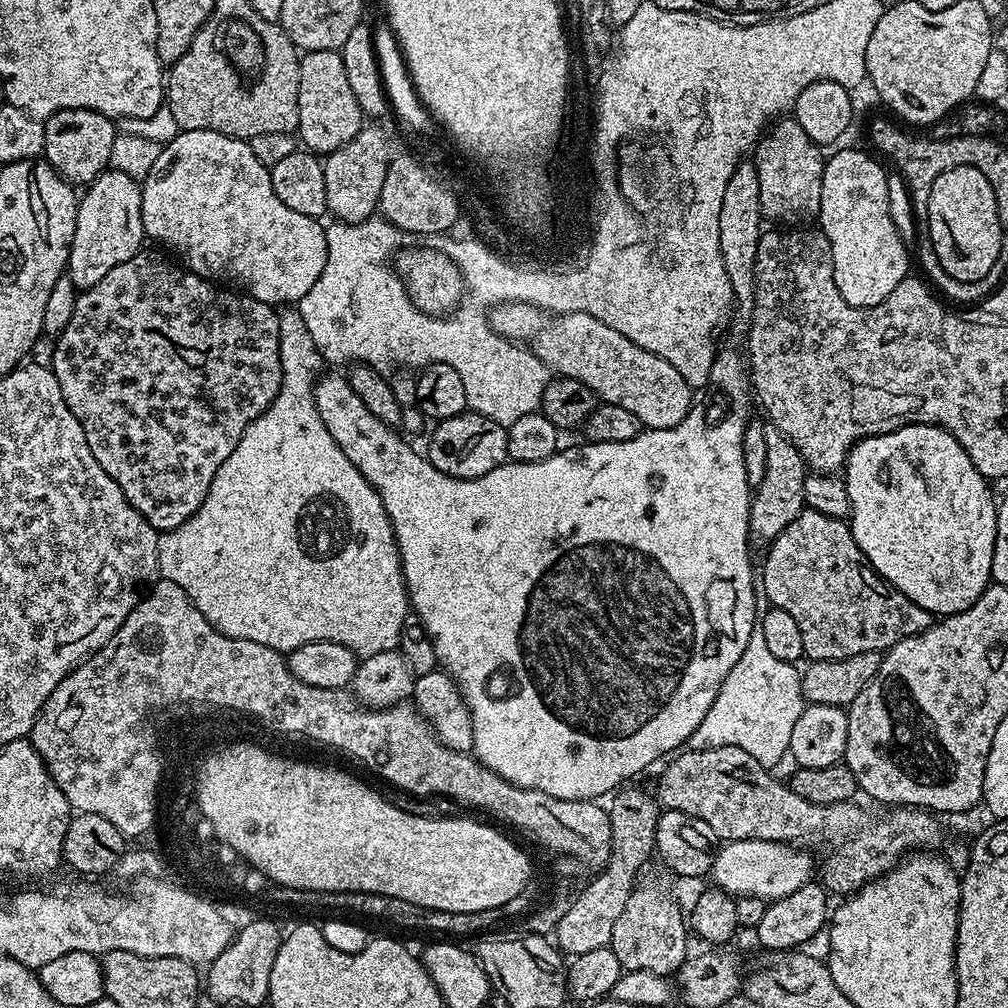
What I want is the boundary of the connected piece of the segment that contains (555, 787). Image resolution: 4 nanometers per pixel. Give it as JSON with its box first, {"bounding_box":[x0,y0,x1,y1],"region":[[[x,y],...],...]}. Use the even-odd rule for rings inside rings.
{"bounding_box":[314,347,758,800],"region":[[[724,347],[717,351],[710,370],[710,383],[706,391],[701,395],[705,396],[701,400],[699,397],[693,403],[692,409],[686,414],[686,418],[682,418],[682,422],[678,422],[678,426],[642,430],[634,438],[630,438],[630,442],[598,442],[597,444],[584,442],[581,443],[581,448],[561,447],[553,456],[546,458],[542,462],[526,462],[525,464],[505,462],[499,464],[494,470],[490,470],[473,480],[463,480],[462,478],[442,474],[442,470],[438,470],[429,462],[427,455],[420,453],[419,456],[396,433],[399,431],[393,425],[374,418],[374,414],[370,414],[370,410],[366,410],[366,406],[362,406],[362,398],[358,398],[358,394],[354,394],[354,390],[349,386],[347,379],[343,375],[324,376],[321,380],[319,377],[314,384],[314,395],[316,397],[316,409],[322,418],[322,422],[326,422],[326,430],[330,430],[330,438],[334,438],[334,442],[338,442],[342,454],[346,454],[346,458],[350,458],[350,462],[354,462],[354,466],[358,466],[362,478],[366,478],[366,482],[370,482],[370,486],[382,498],[382,506],[386,506],[386,514],[392,523],[394,538],[400,551],[400,565],[404,571],[404,585],[408,591],[408,603],[415,619],[423,624],[424,629],[428,631],[428,637],[432,639],[432,645],[436,651],[437,665],[447,672],[453,682],[460,688],[460,696],[464,699],[464,705],[466,705],[468,712],[472,716],[472,729],[474,730],[472,752],[480,763],[485,764],[491,772],[497,772],[502,779],[508,780],[519,788],[542,790],[554,798],[596,800],[601,798],[600,796],[606,795],[605,797],[607,797],[609,794],[615,793],[621,785],[631,781],[628,780],[631,776],[636,776],[639,772],[646,771],[655,760],[661,759],[660,761],[663,761],[669,754],[675,753],[687,745],[691,735],[694,734],[694,730],[697,730],[698,724],[702,722],[702,718],[706,716],[706,712],[712,706],[723,680],[733,669],[734,664],[738,662],[738,658],[742,656],[742,652],[750,640],[752,630],[758,625],[754,588],[752,586],[754,579],[752,556],[748,553],[748,544],[750,545],[748,515],[750,514],[752,498],[748,479],[746,478],[746,466],[742,462],[742,438],[750,423],[748,407],[754,404],[754,396],[750,391],[750,369],[741,353],[739,356],[734,349]]]}

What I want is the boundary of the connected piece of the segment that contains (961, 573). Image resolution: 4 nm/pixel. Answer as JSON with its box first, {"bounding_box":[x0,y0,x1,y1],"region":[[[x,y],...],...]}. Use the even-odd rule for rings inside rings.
{"bounding_box":[842,424,997,618],"region":[[[907,424],[901,428],[895,428],[892,432],[871,436],[853,446],[848,452],[848,461],[842,469],[842,479],[846,486],[846,494],[850,498],[850,527],[854,542],[862,550],[864,557],[868,559],[868,565],[877,572],[887,584],[893,584],[899,592],[906,594],[910,602],[922,606],[922,610],[932,613],[933,617],[943,618],[953,616],[962,610],[970,610],[978,598],[993,583],[992,563],[994,562],[994,546],[996,545],[996,509],[997,497],[994,495],[989,481],[970,462],[966,450],[944,428],[933,424]]]}

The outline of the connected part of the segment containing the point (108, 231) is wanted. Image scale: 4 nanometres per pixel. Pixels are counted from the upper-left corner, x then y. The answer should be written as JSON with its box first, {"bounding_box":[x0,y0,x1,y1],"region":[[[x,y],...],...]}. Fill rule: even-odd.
{"bounding_box":[66,170,146,290],"region":[[[105,170],[83,189],[76,205],[76,225],[74,226],[74,242],[70,246],[70,258],[66,275],[74,282],[77,290],[83,290],[90,286],[98,286],[114,266],[134,258],[136,252],[141,251],[146,237],[142,226],[142,194],[141,185],[130,174]]]}

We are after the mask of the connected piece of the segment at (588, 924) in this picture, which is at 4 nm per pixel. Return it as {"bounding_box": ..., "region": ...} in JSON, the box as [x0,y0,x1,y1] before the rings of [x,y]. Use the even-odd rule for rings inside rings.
{"bounding_box":[554,786,662,958],"region":[[[632,786],[621,787],[611,797],[612,808],[607,809],[612,831],[612,853],[607,864],[595,873],[596,877],[580,893],[575,893],[572,904],[554,931],[554,943],[565,957],[575,958],[611,945],[614,922],[618,922],[622,910],[626,910],[626,902],[641,875],[640,867],[647,862],[648,855],[653,855],[662,809],[651,791],[628,787]]]}

